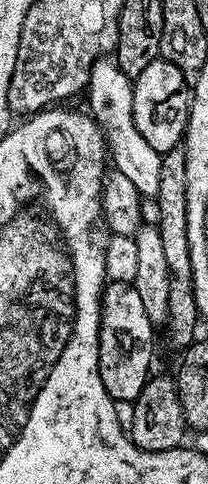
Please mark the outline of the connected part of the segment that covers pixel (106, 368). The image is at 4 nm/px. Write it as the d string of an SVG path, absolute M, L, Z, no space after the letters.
M108 281L100 297L100 378L102 387L113 401L134 402L147 383L152 369L152 332L154 326L148 317L135 284L127 281Z

